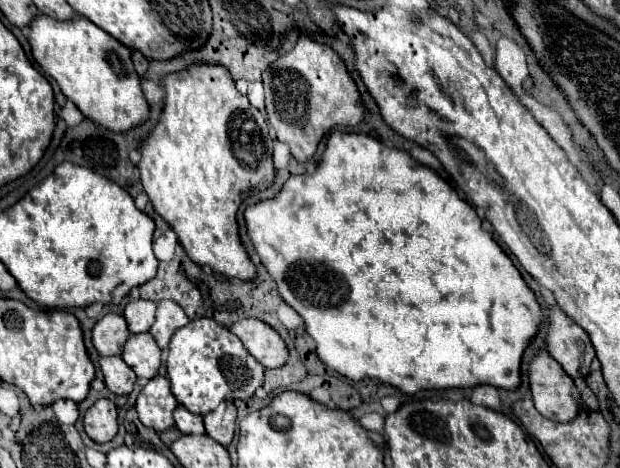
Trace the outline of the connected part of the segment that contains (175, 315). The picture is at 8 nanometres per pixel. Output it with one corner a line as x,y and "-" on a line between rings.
163,299
157,303
157,313
155,313
155,323
153,327
149,329
149,333
155,337
157,345
161,349
167,349
169,345
169,339
173,335
173,331
177,327
183,327
189,323
189,317
183,313
183,309
169,301
169,299

